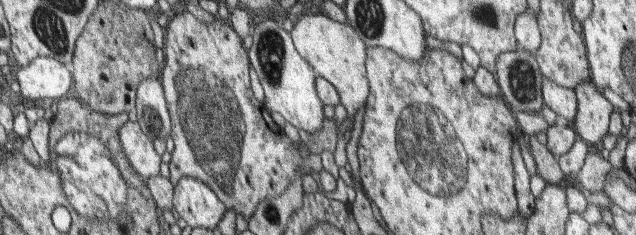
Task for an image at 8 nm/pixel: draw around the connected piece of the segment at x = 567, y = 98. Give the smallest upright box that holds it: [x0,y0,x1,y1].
[542,78,577,122]

